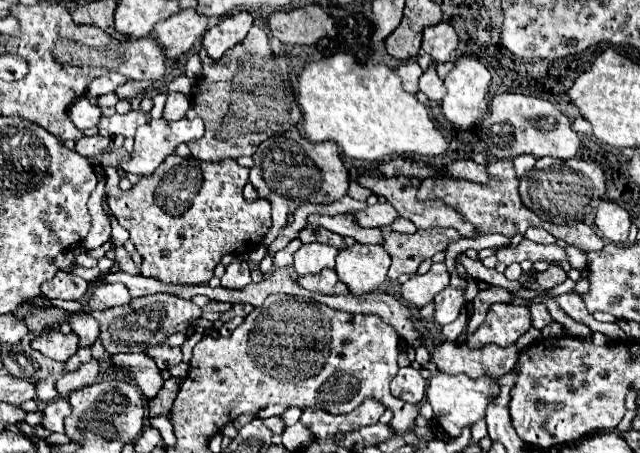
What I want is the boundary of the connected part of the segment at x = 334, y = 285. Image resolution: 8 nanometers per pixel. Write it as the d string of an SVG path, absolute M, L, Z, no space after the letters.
M325 268L319 274L309 274L309 276L299 276L297 284L303 286L305 290L313 290L313 292L321 292L321 294L347 294L349 288L337 278L335 270Z

